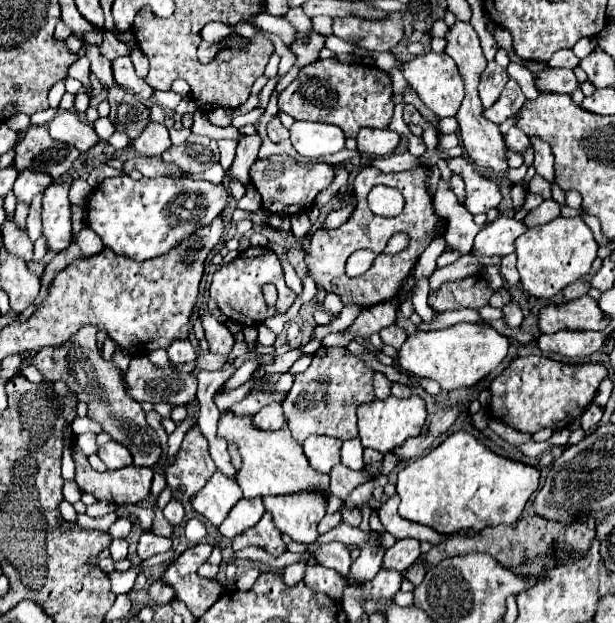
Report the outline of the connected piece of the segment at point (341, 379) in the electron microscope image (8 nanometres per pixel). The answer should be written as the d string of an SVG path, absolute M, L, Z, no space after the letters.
M320 348L314 354L308 370L296 374L294 386L282 402L286 426L290 428L292 438L298 444L304 444L304 440L312 434L334 436L342 440L356 438L356 406L374 400L372 374L374 372L346 348Z

